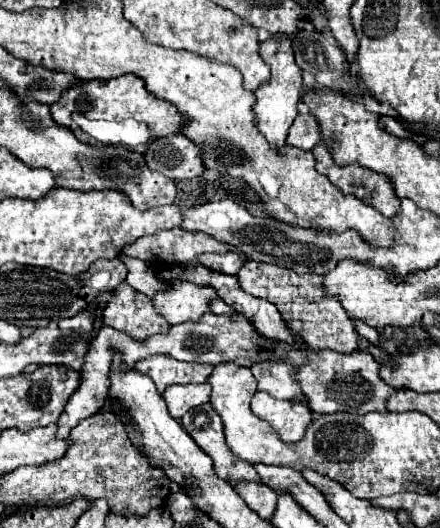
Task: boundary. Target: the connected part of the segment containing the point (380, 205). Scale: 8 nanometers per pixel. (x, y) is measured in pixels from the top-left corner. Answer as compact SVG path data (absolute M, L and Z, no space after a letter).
M315 145L313 155L317 159L319 173L327 175L343 193L355 195L365 205L371 205L385 217L395 217L399 213L399 199L395 197L393 185L387 177L379 173L367 173L367 169L359 169L359 165L339 167L329 149L325 145Z

